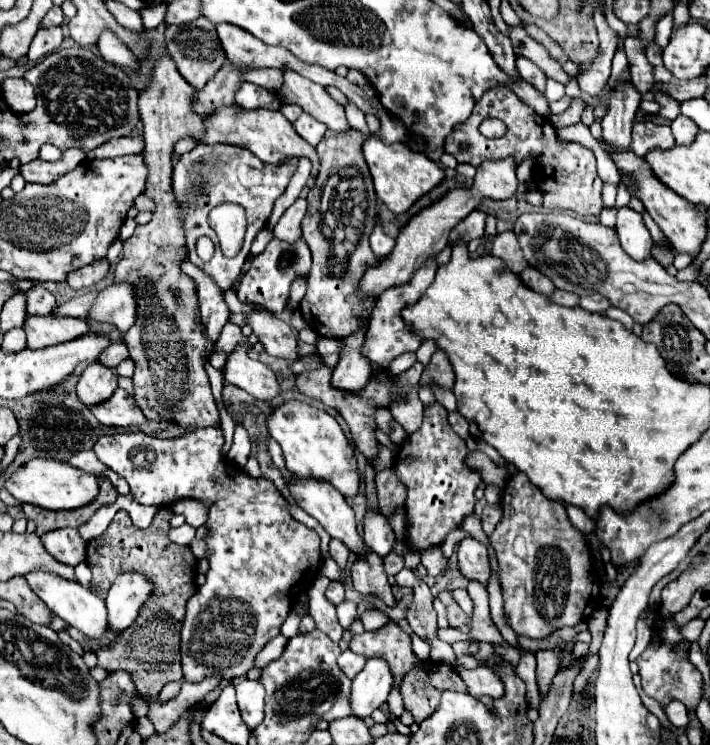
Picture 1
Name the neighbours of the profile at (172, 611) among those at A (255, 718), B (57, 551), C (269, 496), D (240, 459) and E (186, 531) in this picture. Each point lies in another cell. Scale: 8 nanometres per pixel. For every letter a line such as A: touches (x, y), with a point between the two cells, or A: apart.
A: apart
B: touches (86, 550)
C: touches (181, 628)
D: apart
E: touches (173, 542)

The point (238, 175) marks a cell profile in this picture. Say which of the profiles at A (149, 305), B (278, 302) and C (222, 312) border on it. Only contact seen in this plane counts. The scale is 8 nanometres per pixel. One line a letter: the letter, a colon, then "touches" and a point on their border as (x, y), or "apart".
A: touches (181, 211)
B: touches (245, 267)
C: touches (205, 273)

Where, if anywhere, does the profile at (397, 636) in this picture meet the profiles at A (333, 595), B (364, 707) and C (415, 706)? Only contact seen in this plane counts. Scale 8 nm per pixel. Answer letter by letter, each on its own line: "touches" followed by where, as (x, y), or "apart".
A: apart
B: touches (387, 665)
C: touches (409, 672)

